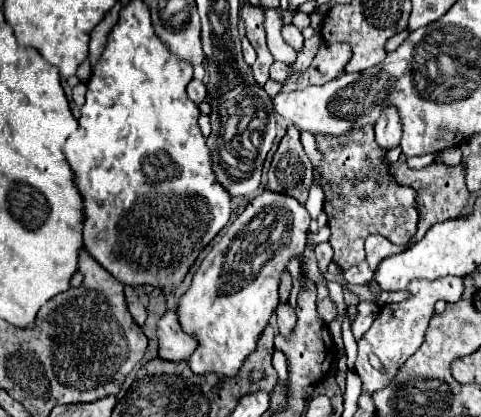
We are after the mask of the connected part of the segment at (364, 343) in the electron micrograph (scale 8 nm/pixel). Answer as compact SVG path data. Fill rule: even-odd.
M413 279L411 285L407 287L411 293L409 301L403 303L393 303L381 307L379 315L375 317L373 325L369 331L357 341L357 363L355 371L363 379L363 391L365 393L375 393L379 387L385 387L391 379L394 379L399 368L411 357L423 343L423 335L427 329L427 323L433 313L433 305L443 299L443 301L459 301L463 295L463 279L437 279L435 283L427 283L423 279ZM369 353L375 353L383 364L385 371L373 369L369 363Z

